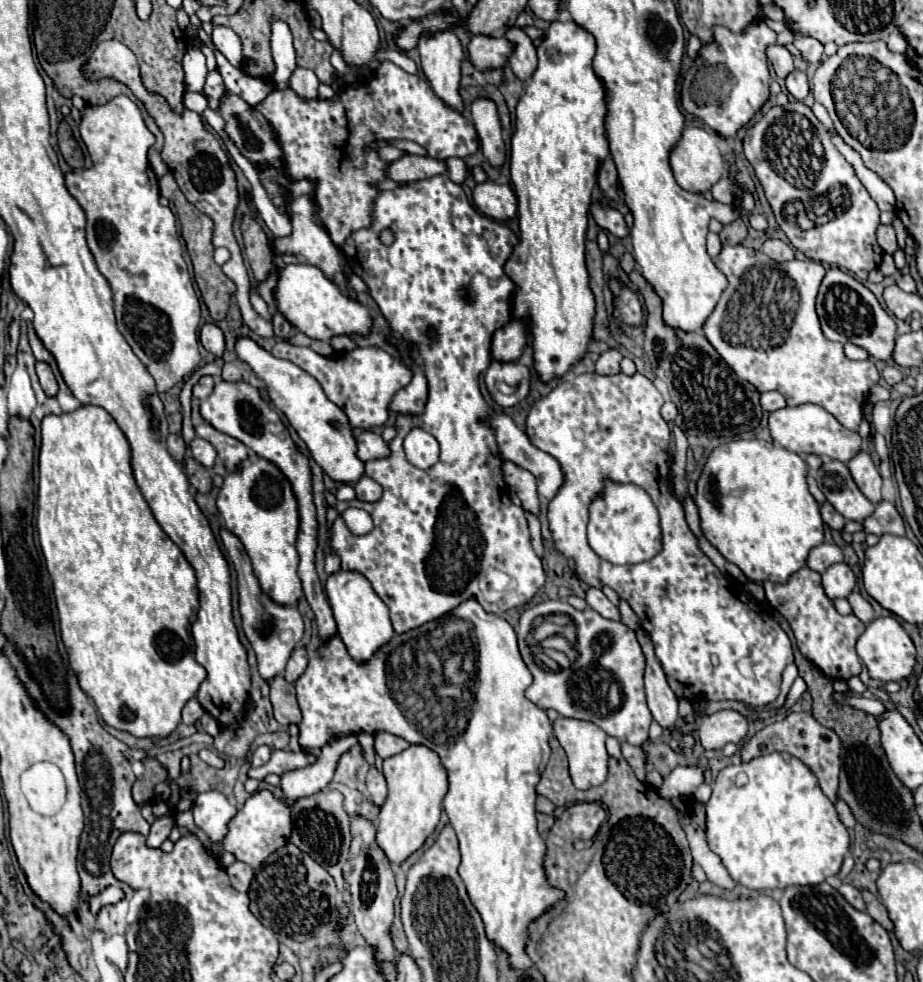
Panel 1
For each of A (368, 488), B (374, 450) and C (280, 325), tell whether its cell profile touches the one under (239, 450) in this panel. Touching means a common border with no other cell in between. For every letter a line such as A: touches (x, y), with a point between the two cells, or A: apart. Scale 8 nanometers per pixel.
A: apart
B: apart
C: apart

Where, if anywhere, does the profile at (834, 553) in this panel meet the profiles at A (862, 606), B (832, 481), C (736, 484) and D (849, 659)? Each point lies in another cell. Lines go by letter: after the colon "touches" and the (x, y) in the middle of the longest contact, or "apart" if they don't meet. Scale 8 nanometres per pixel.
A: apart
B: apart
C: touches (810, 551)
D: touches (813, 570)

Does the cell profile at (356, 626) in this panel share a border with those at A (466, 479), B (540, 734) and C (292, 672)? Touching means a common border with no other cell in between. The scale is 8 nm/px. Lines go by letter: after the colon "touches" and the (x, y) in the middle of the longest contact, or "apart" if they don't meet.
A: touches (376, 594)
B: touches (371, 658)
C: apart

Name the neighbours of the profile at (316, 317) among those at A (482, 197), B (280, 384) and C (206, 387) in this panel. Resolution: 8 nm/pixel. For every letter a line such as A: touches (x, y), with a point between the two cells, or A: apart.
A: apart
B: apart
C: apart

